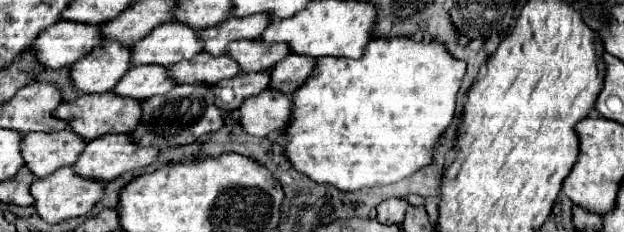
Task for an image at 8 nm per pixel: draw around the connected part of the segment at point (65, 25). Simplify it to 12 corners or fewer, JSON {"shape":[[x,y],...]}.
{"shape":[[58,21],[32,51],[44,67],[74,65],[104,43],[102,25]]}

